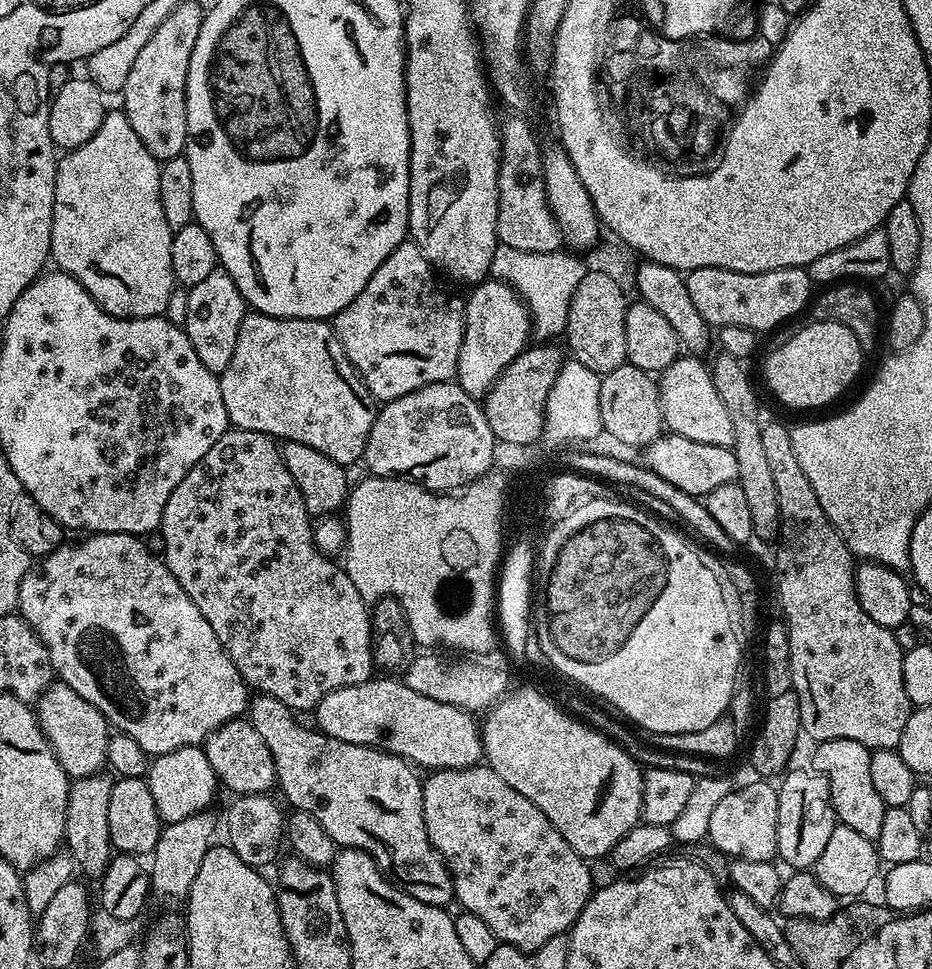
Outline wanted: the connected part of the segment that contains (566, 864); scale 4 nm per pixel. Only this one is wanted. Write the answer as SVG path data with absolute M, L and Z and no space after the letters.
M487 766L459 770L441 768L433 771L429 776L432 777L423 781L424 789L422 790L424 825L426 826L426 834L432 843L432 849L444 860L449 874L452 875L455 903L457 905L460 903L459 907L463 911L478 914L478 918L482 918L482 922L486 922L486 926L490 926L490 930L494 930L496 939L500 944L510 944L513 948L523 952L533 952L541 948L546 942L550 942L555 936L564 936L571 929L578 914L582 914L586 902L592 897L594 885L589 861L572 849L570 842L566 842L566 838L562 838L560 831L548 821L546 814L542 814L542 810L538 810L538 806L534 806L534 802L530 802L530 798L526 798L526 794L518 794L518 790L514 790L514 786L509 786L504 779L498 778L498 774L494 774L492 768Z

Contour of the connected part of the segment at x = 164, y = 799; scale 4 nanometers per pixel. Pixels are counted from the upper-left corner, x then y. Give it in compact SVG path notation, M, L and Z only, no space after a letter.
M194 744L155 757L147 767L146 779L150 794L154 794L154 806L164 824L182 822L182 818L205 811L218 789L216 775L203 747Z

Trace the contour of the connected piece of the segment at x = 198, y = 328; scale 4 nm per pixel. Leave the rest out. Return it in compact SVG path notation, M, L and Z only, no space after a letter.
M222 267L210 270L209 276L198 282L198 286L188 289L186 302L186 318L183 330L190 338L190 346L194 346L202 366L217 374L230 366L230 357L234 355L234 342L238 342L238 330L246 315L246 305L238 286L234 286L234 278Z

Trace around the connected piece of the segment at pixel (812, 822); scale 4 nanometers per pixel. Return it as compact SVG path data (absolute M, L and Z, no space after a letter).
M805 767L806 769L794 768L785 771L778 784L776 850L779 859L782 858L789 864L789 869L808 870L815 865L818 854L822 854L822 849L826 846L830 834L834 834L838 821L836 811L832 809L830 786L826 782L826 778L807 767Z

